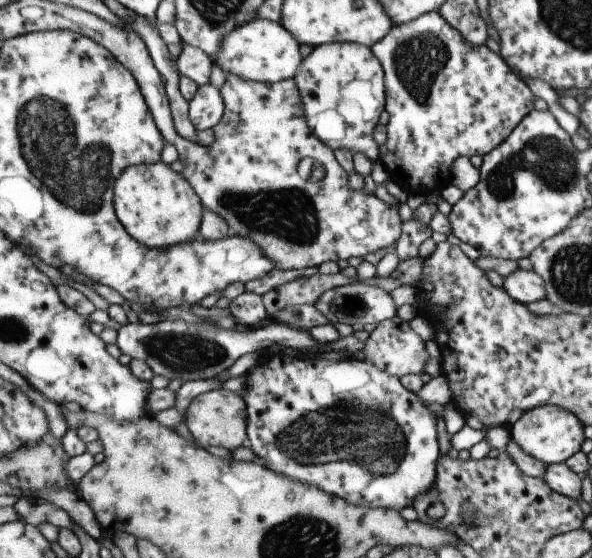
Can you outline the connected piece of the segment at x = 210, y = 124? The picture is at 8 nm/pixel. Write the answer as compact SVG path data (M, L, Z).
M212 83L201 86L194 101L190 102L190 107L192 123L200 131L210 128L215 129L223 121L227 111L223 91Z

